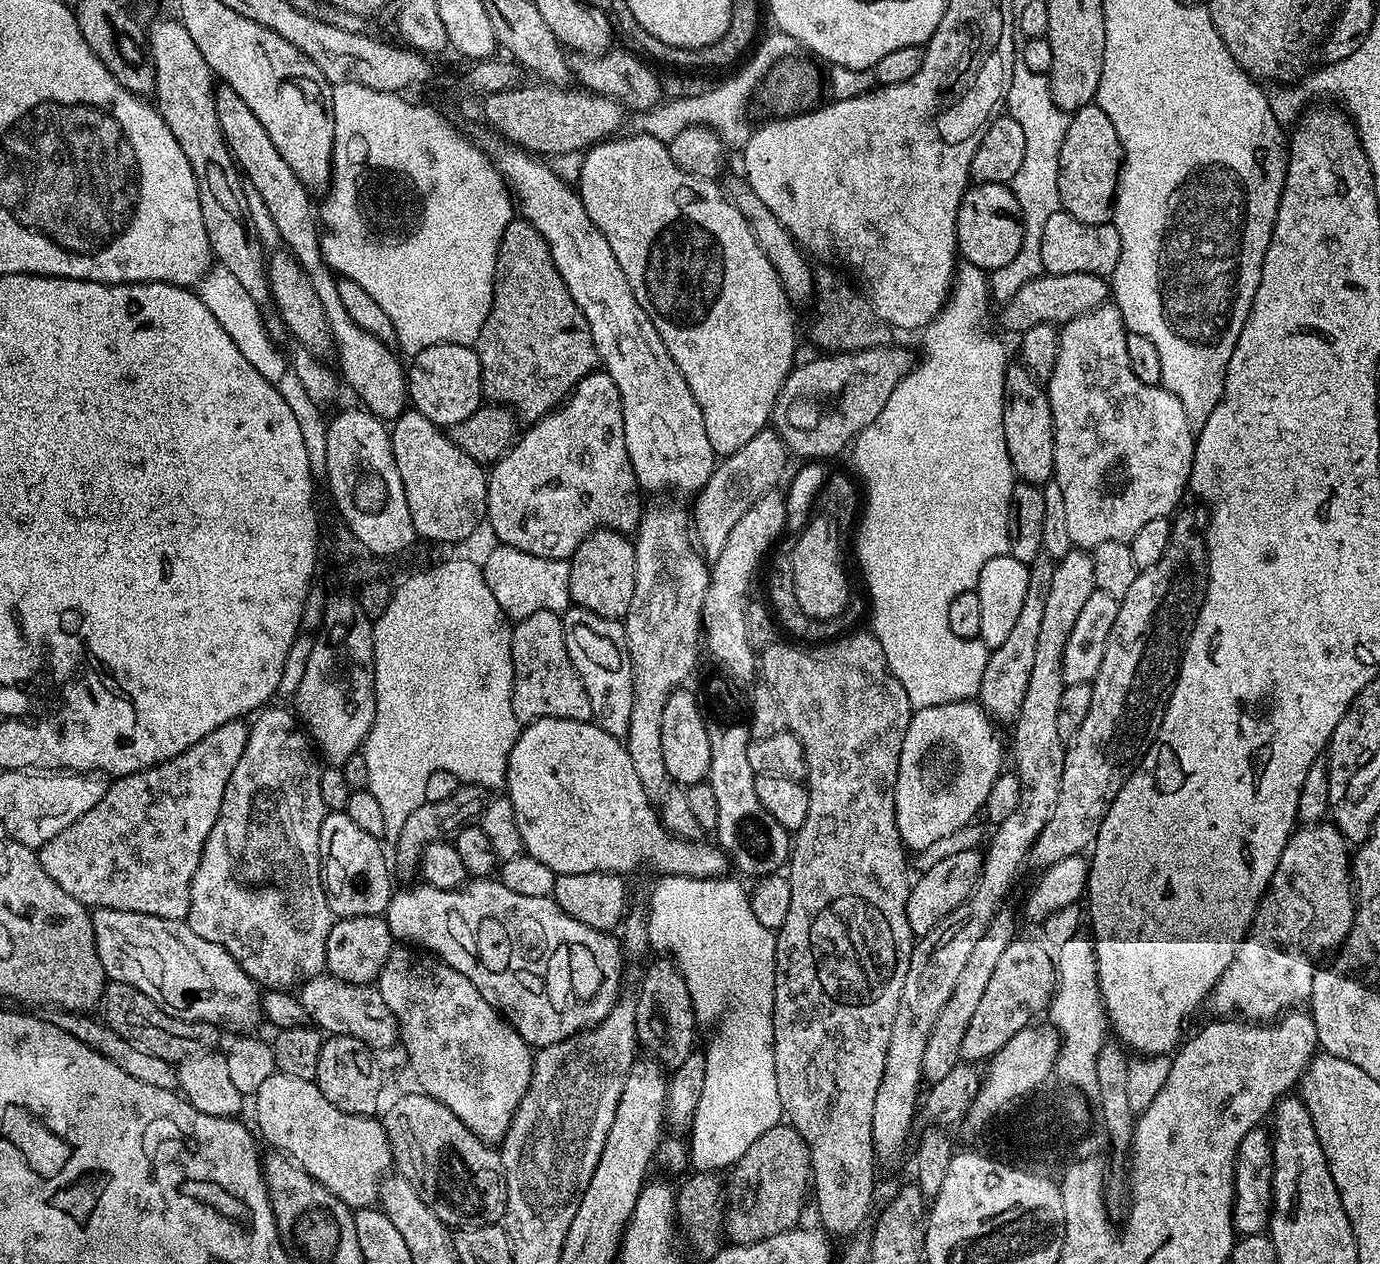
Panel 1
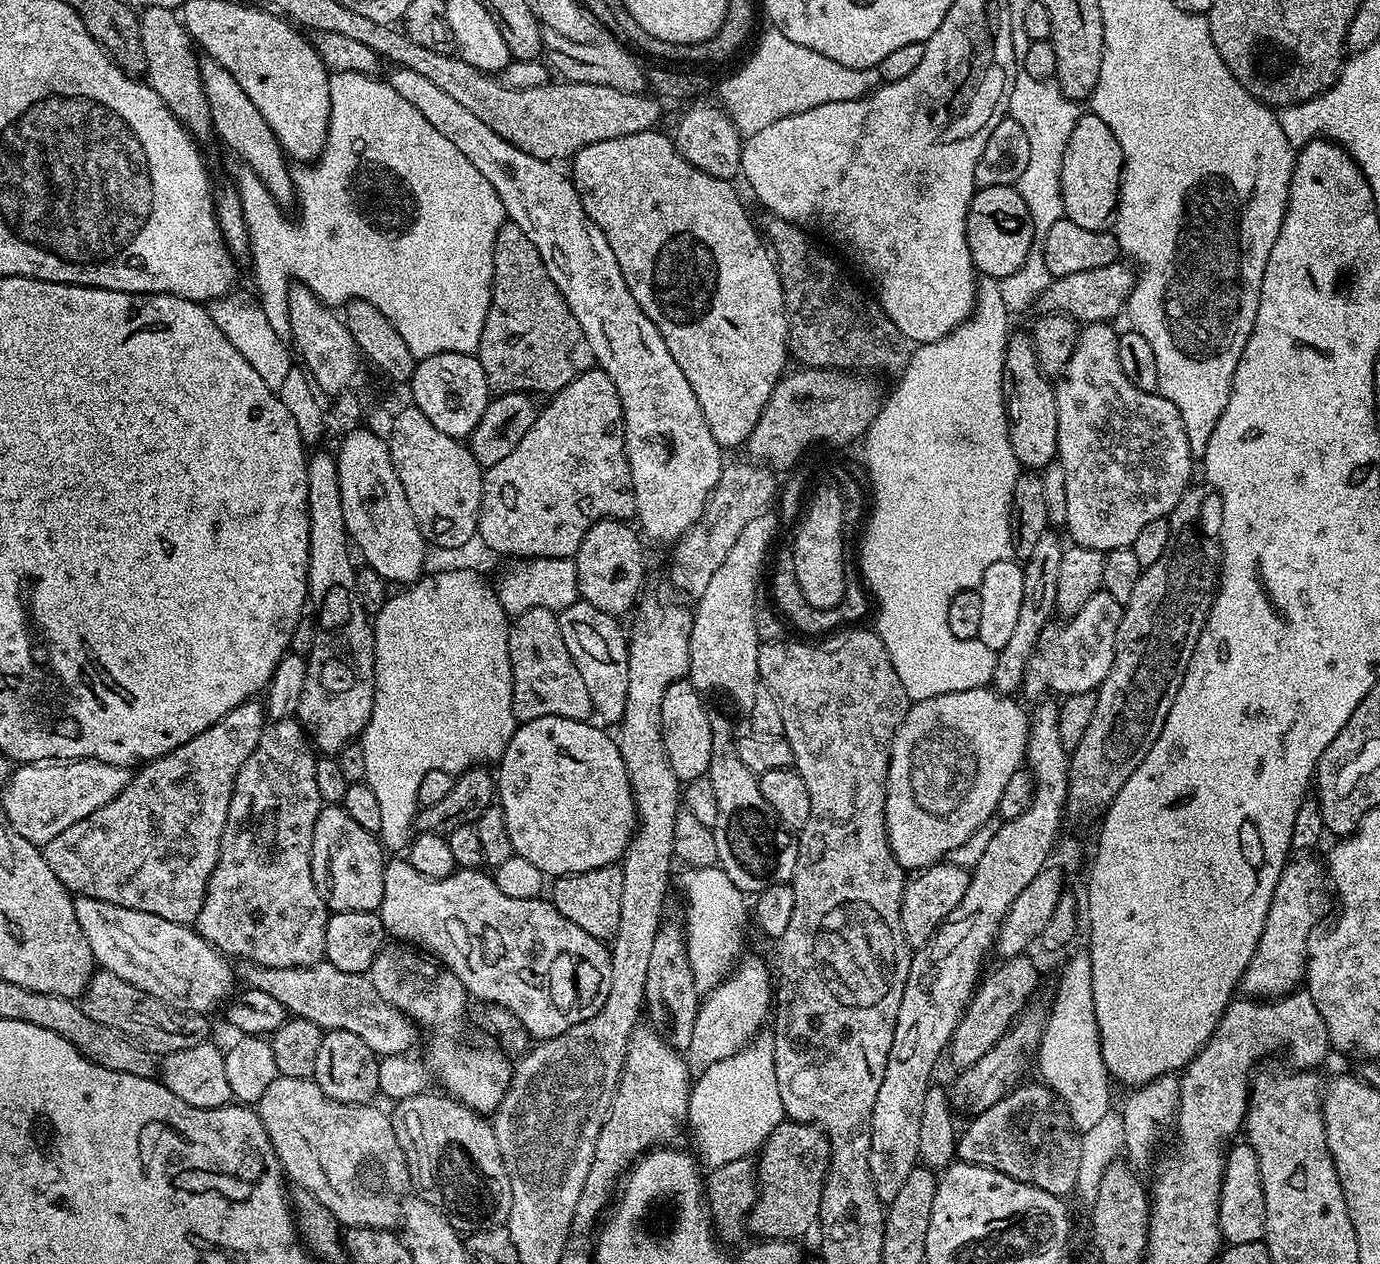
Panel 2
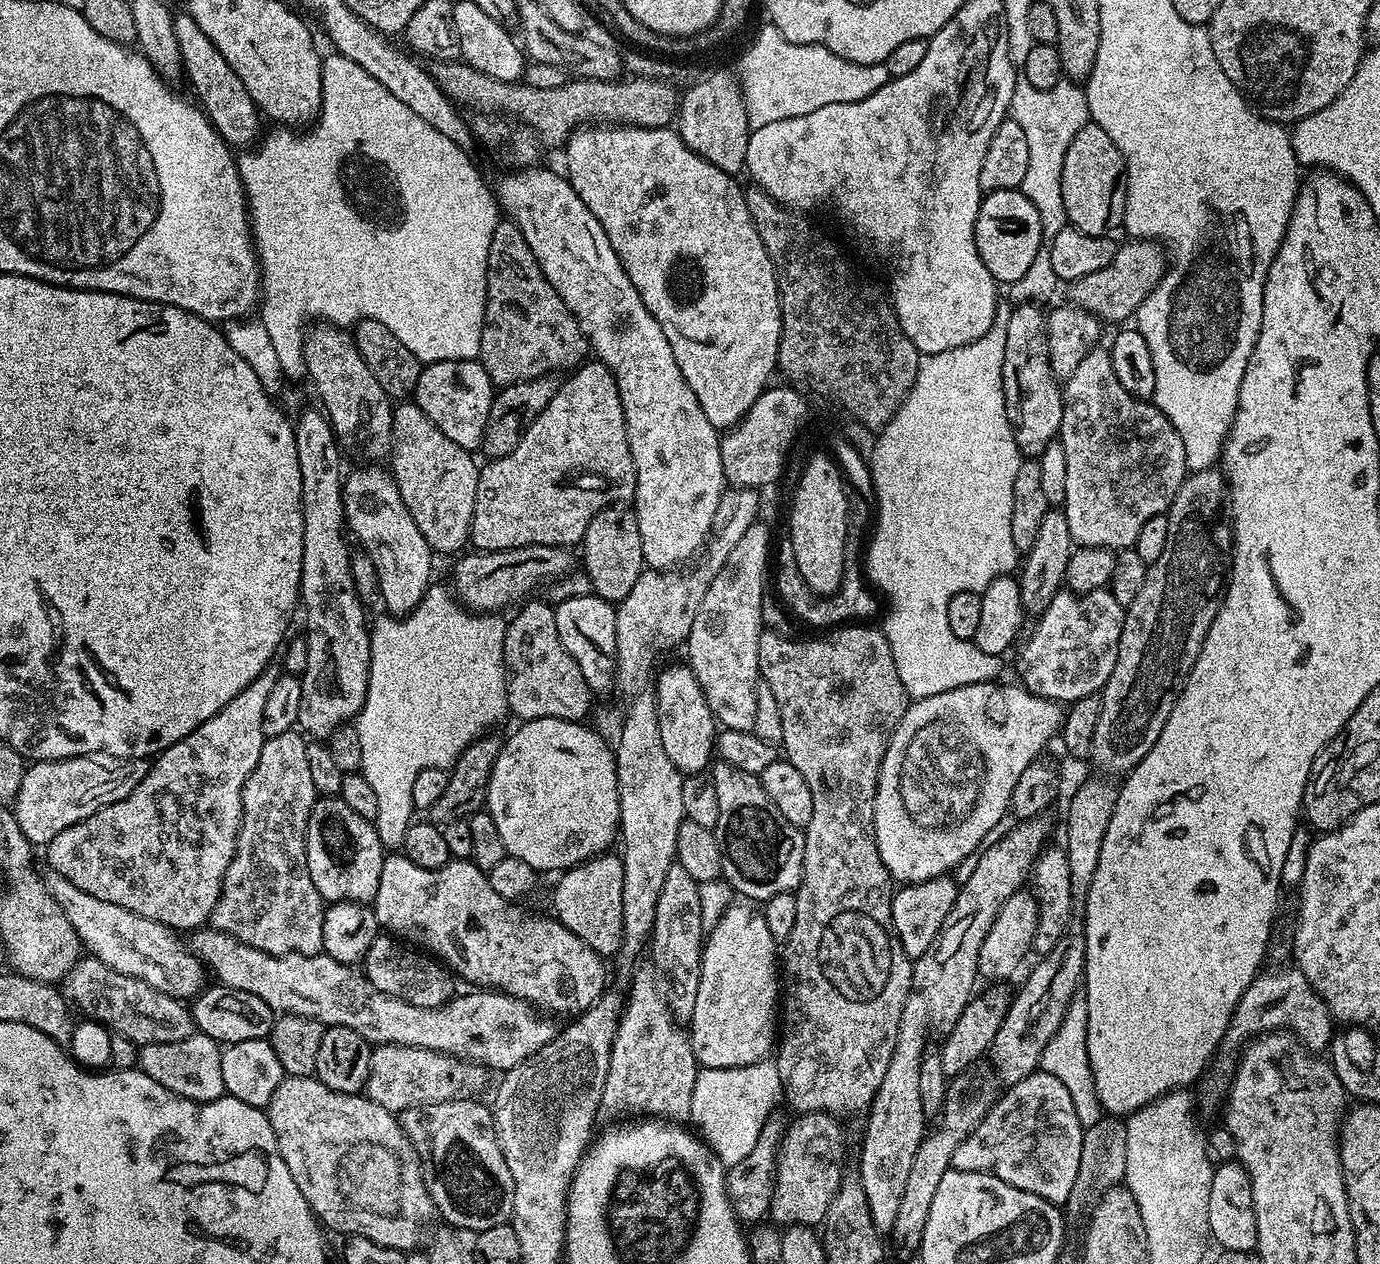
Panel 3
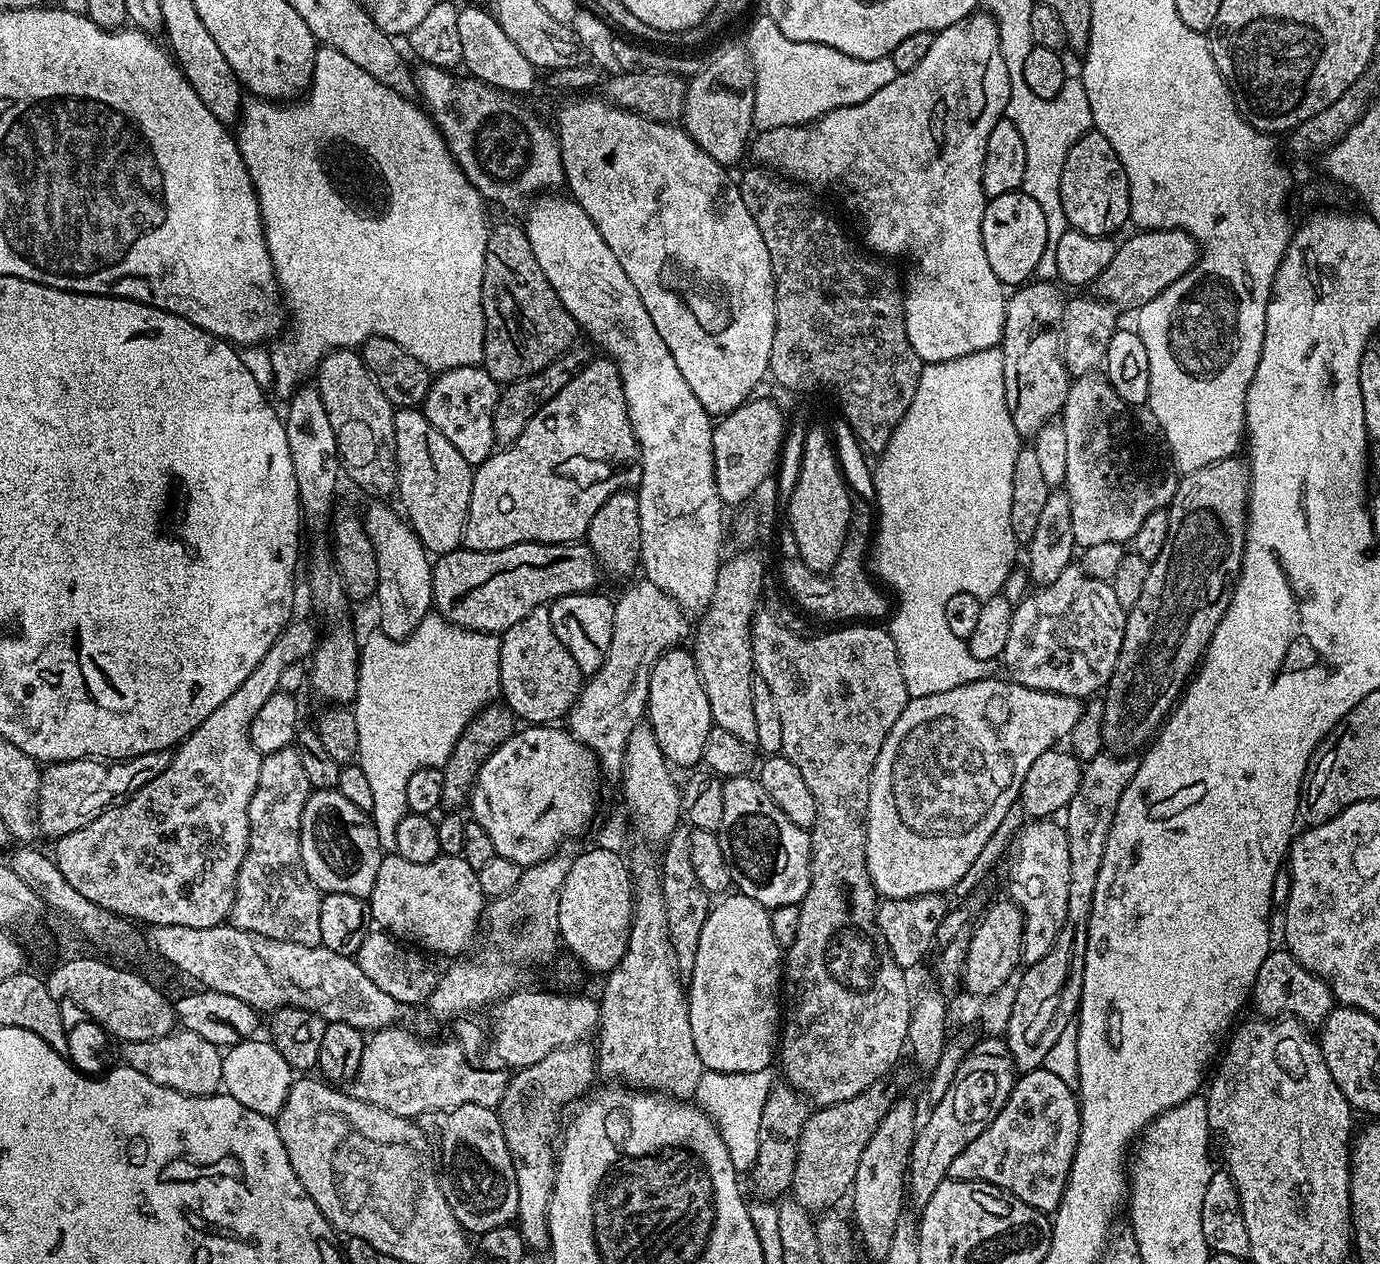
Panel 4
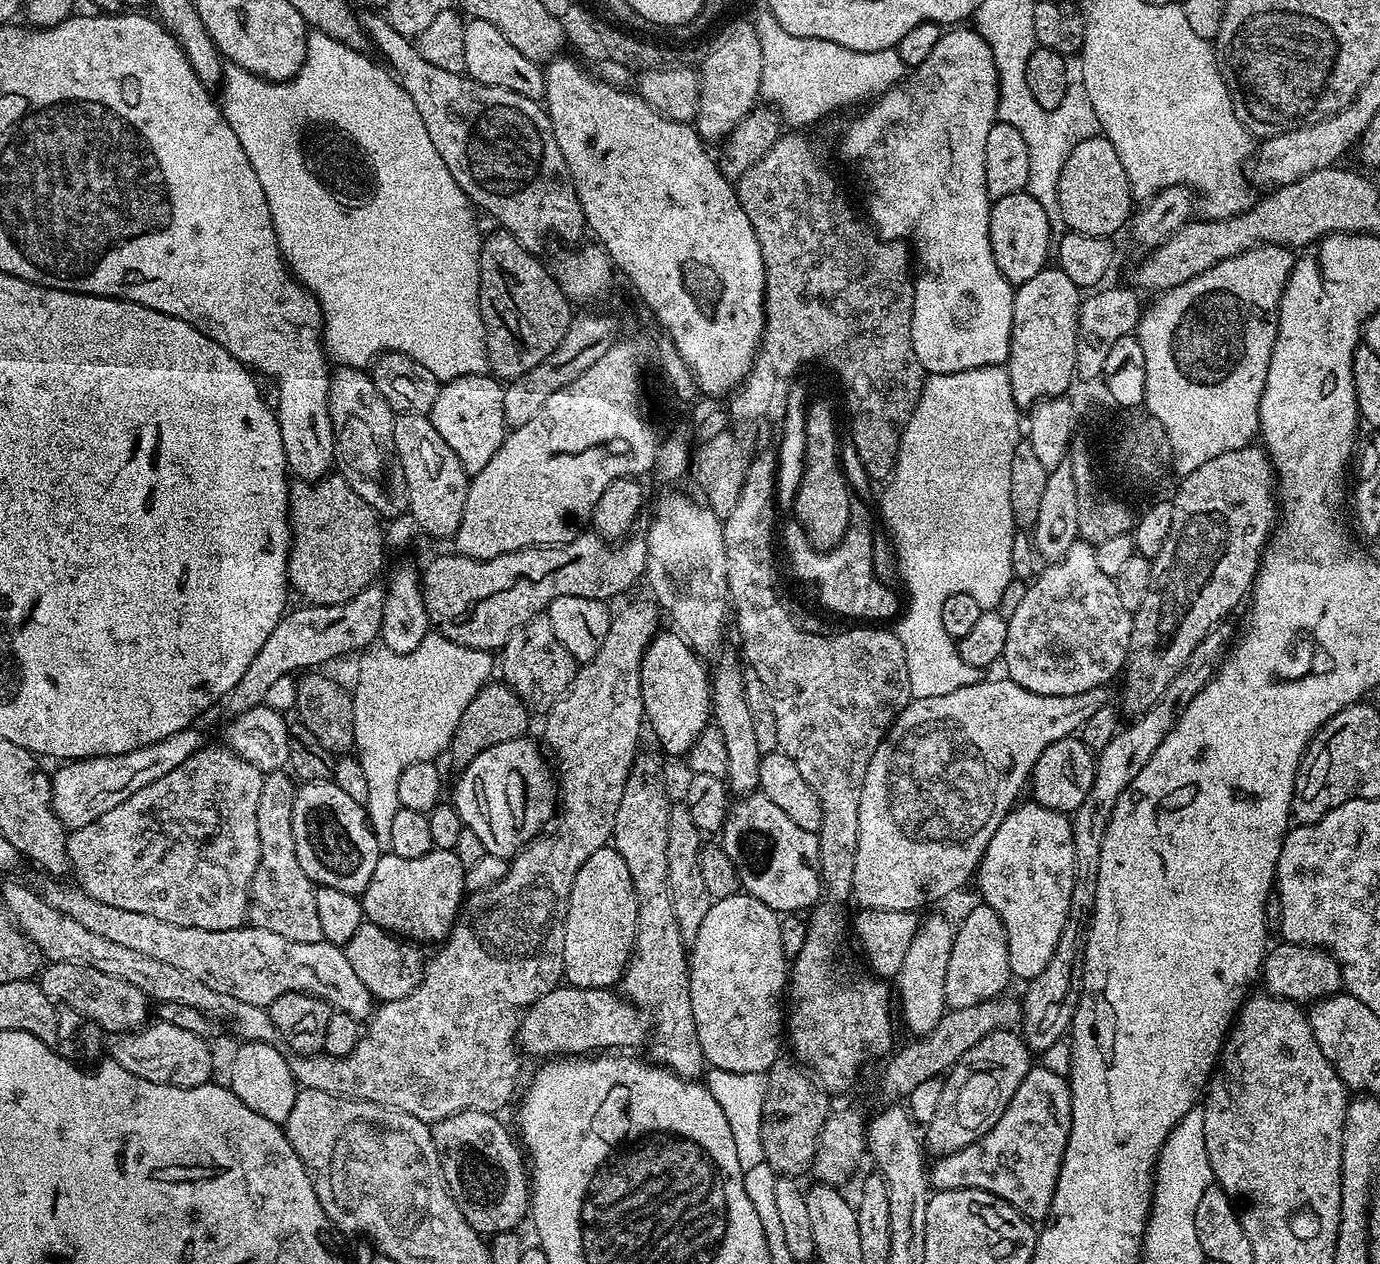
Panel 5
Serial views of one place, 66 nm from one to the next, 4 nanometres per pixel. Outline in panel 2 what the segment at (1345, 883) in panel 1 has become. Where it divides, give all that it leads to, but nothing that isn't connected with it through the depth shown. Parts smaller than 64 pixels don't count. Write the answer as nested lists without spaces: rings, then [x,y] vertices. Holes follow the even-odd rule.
[[[1300,854],[1289,859],[1278,878],[1278,886],[1274,886],[1274,898],[1270,902],[1270,910],[1266,918],[1266,926],[1262,930],[1262,938],[1256,947],[1254,958],[1250,958],[1250,966],[1244,971],[1241,989],[1254,998],[1275,998],[1293,991],[1306,974],[1306,953],[1308,942],[1317,927],[1316,919],[1320,916],[1320,907],[1324,904],[1324,884],[1326,888],[1326,868],[1323,863],[1311,860],[1311,855]]]

